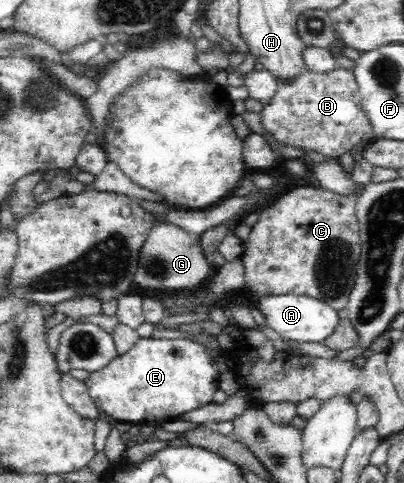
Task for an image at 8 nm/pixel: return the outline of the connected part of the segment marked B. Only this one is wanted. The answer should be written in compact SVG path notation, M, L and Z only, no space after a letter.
M333 68L329 72L300 72L300 75L292 80L279 81L279 90L271 103L265 106L261 113L261 124L265 130L283 145L291 145L301 150L311 150L327 158L338 159L356 146L365 142L364 148L375 143L372 127L363 108L360 107L360 96L358 95L358 84L352 69Z

